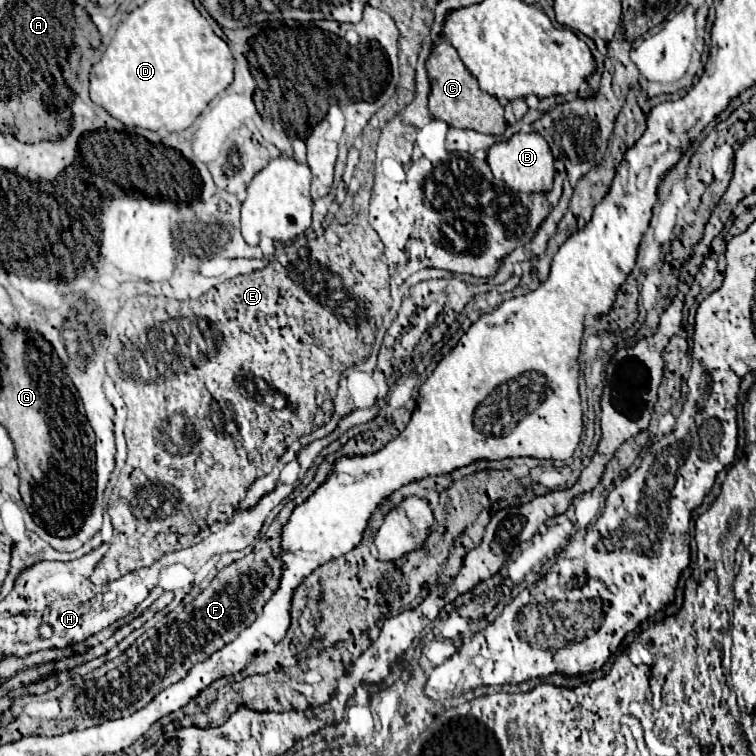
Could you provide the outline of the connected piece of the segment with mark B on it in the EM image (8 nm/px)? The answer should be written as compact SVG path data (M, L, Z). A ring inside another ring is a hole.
M517 132L505 142L495 142L487 150L487 162L493 170L493 176L517 192L547 192L547 188L553 184L553 154L545 138L537 132Z

